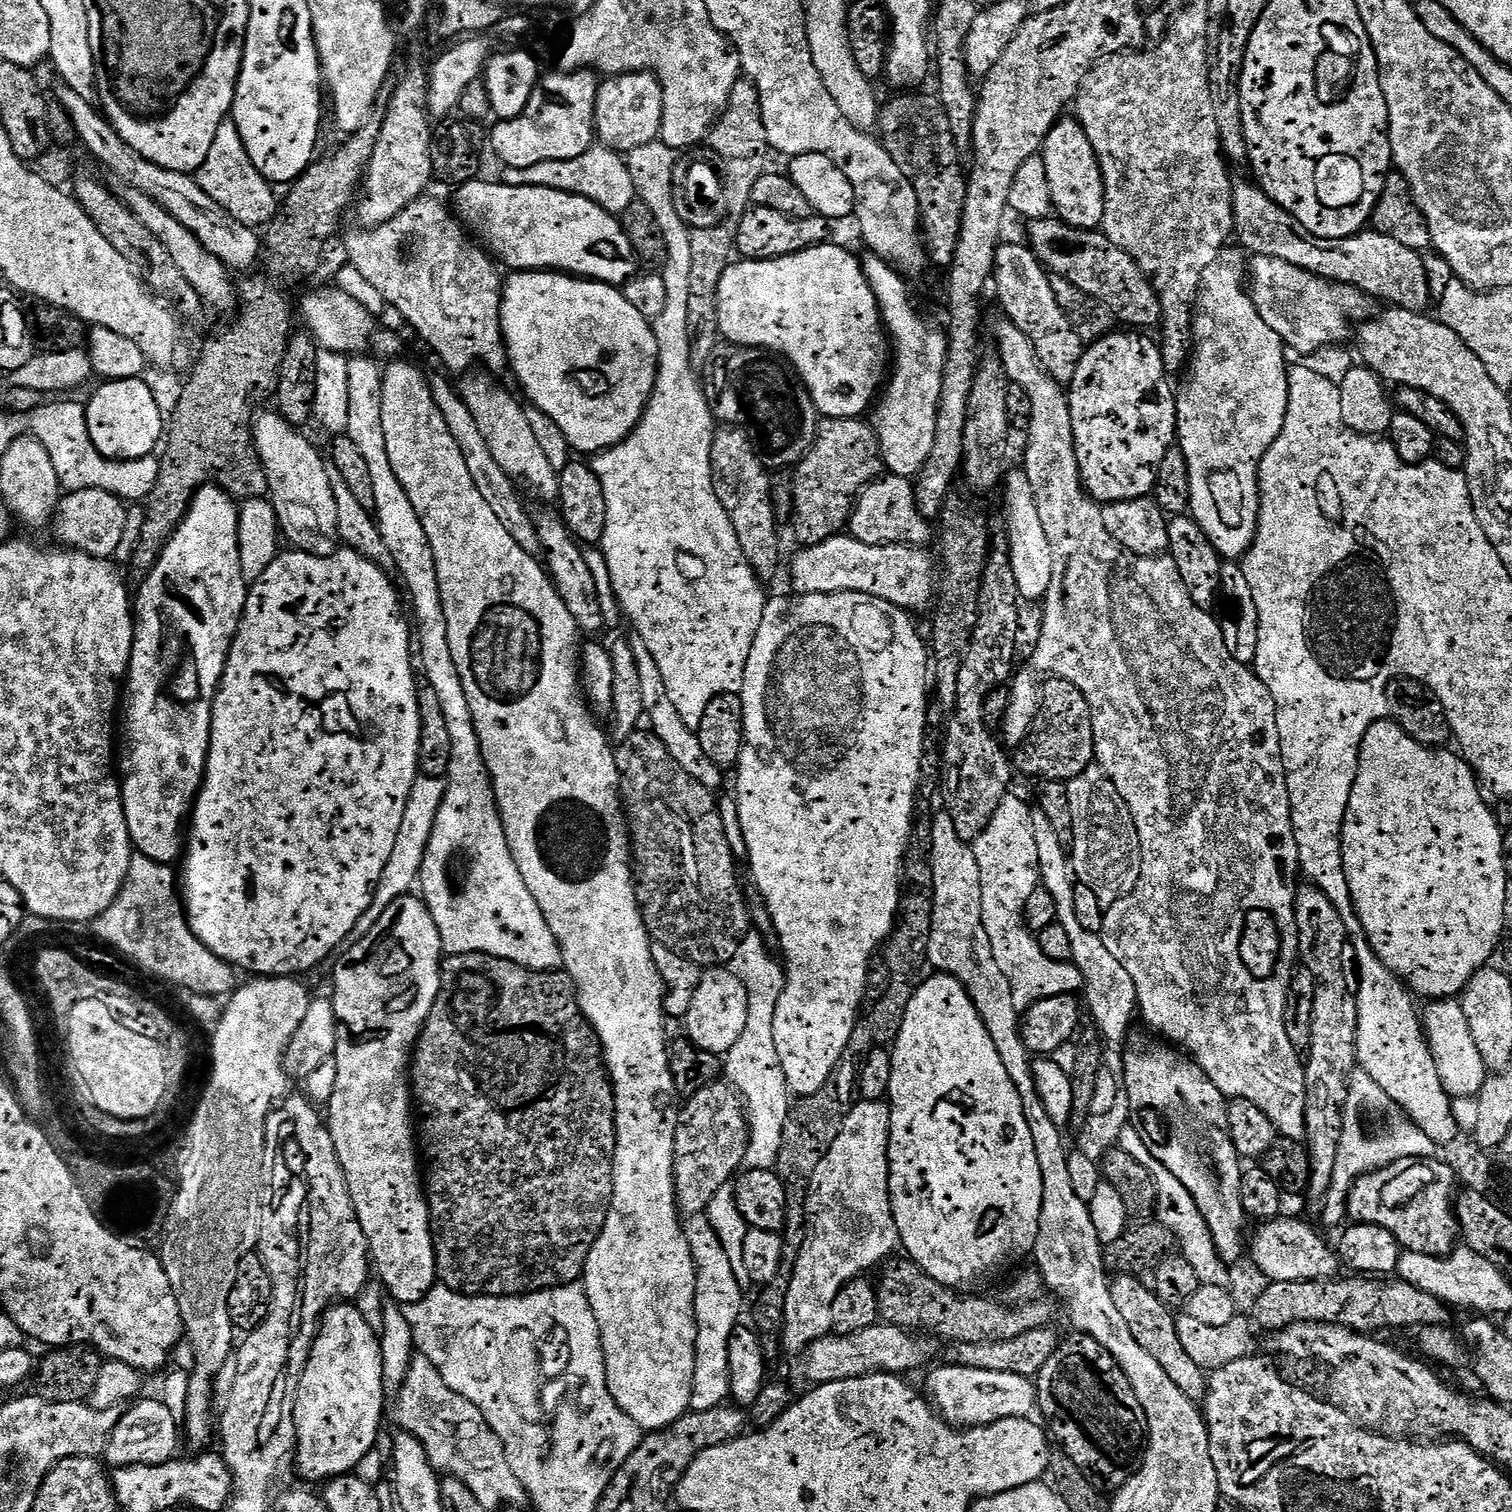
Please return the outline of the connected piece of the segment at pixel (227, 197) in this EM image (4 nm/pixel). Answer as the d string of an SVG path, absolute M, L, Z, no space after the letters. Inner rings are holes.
M231 122L220 125L214 146L210 148L206 162L200 167L198 179L202 190L206 190L206 194L210 194L210 198L214 198L214 202L221 204L231 216L238 218L238 222L264 226L278 215L278 196L276 200L272 193L273 185L256 169L236 125Z

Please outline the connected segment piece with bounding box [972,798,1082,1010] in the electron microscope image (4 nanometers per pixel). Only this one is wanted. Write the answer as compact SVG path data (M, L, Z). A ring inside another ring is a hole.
M1005 798L1000 803L994 818L984 828L983 834L972 844L972 852L978 858L978 870L982 874L982 918L986 926L986 936L990 938L990 946L994 950L994 962L998 962L1002 974L1012 987L1017 1009L1028 1010L1037 1002L1047 1001L1051 996L1064 993L1075 993L1081 987L1080 972L1072 962L1059 964L1044 953L1037 937L1029 932L1024 923L1024 911L1030 894L1041 887L1038 843L1035 841L1035 830L1032 824L1033 809L1028 809L1020 800Z

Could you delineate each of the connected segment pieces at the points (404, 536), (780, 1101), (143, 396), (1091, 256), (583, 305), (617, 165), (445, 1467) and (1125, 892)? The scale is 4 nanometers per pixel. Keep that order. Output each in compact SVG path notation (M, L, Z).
M360 354L349 359L348 369L350 370L350 414L348 415L348 437L362 450L362 458L366 458L366 466L370 466L370 480L374 482L374 515L377 524L380 526L386 546L392 548L392 557L396 559L398 572L404 575L404 584L409 597L414 594L414 588L440 588L440 579L436 569L436 558L434 550L428 541L428 535L420 515L416 513L414 506L404 488L398 488L398 478L394 472L394 466L390 464L390 458L386 452L386 434L382 432L382 388L384 386L383 367L374 359L366 358L367 355Z
M747 992L747 1030L734 1047L725 1053L724 1070L728 1076L727 1083L744 1097L748 1111L749 1141L745 1165L749 1169L773 1169L779 1163L785 1123L791 1112L792 1094L775 1046L776 1008L770 1008L770 996L752 996L752 992Z
M147 379L109 380L86 400L89 436L108 460L124 461L151 456L156 448L156 415L160 404Z
M1059 218L1034 220L1027 225L1027 243L1041 264L1053 277L1068 280L1078 290L1090 294L1095 300L1101 300L1111 308L1121 321L1124 320L1136 330L1155 329L1160 322L1160 299L1135 258L1126 254L1103 231L1091 228L1075 228Z
M516 270L511 275L512 277L509 280L507 277L502 284L502 331L510 368L516 371L521 386L528 391L529 398L537 404L535 407L546 413L562 430L562 434L566 434L568 445L572 447L573 453L595 454L604 451L605 448L613 448L615 444L621 444L643 416L645 408L648 407L648 397L656 387L658 342L649 317L639 312L625 298L619 287L603 284L600 280L586 280L555 270Z
M593 146L578 154L578 158L566 158L554 162L538 162L538 166L529 168L508 168L506 183L510 186L538 186L550 190L562 190L575 196L581 196L587 200L593 200L599 208L604 208L609 214L622 214L630 206L630 202L637 199L636 183L628 169L628 160L621 153L615 152L613 148Z
M421 1354L413 1357L408 1377L398 1388L398 1394L396 1424L423 1444L436 1472L461 1479L489 1510L503 1504L525 1503L524 1486L515 1477L504 1444L491 1428L489 1420L483 1417L482 1410L474 1402L446 1386L440 1369L430 1362L430 1358Z
M1099 766L1082 770L1078 778L1067 781L1067 786L1076 815L1074 843L1070 845L1076 879L1094 890L1104 906L1117 904L1137 888L1142 874L1142 850L1134 814L1130 814L1130 806L1118 794L1118 786Z

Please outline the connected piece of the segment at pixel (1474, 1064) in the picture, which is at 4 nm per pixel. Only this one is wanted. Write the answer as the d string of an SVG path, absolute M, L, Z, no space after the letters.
M1438 998L1423 1009L1423 1029L1435 1058L1440 1082L1451 1098L1475 1097L1488 1080L1486 1061L1472 1038L1468 1020L1461 1013L1461 1003L1454 998Z

